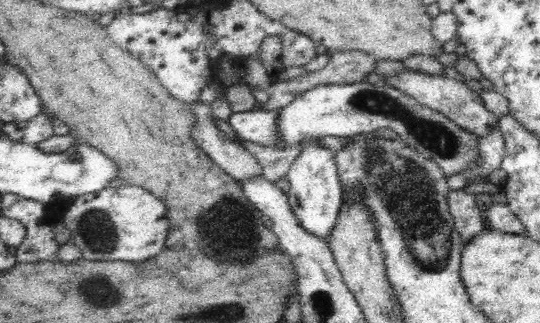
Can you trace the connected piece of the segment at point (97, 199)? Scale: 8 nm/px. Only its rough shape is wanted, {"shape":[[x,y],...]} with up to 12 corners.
{"shape":[[138,186],[67,203],[60,219],[88,260],[164,250],[166,206]]}

